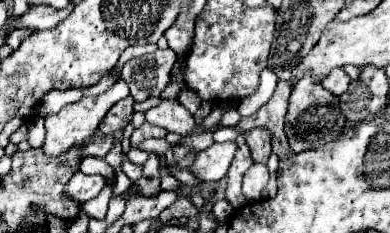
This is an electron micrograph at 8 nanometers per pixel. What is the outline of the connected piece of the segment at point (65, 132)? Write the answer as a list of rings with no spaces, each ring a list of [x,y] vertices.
[[[118,80],[110,90],[106,90],[104,94],[100,96],[84,96],[82,100],[74,102],[74,104],[68,104],[64,106],[58,114],[50,114],[46,116],[46,140],[44,140],[44,154],[50,156],[50,158],[56,158],[56,156],[62,156],[66,154],[72,146],[76,144],[82,144],[86,140],[90,140],[100,124],[100,120],[106,116],[106,112],[122,98],[126,98],[130,92],[128,92],[128,84],[124,84],[122,80]]]

